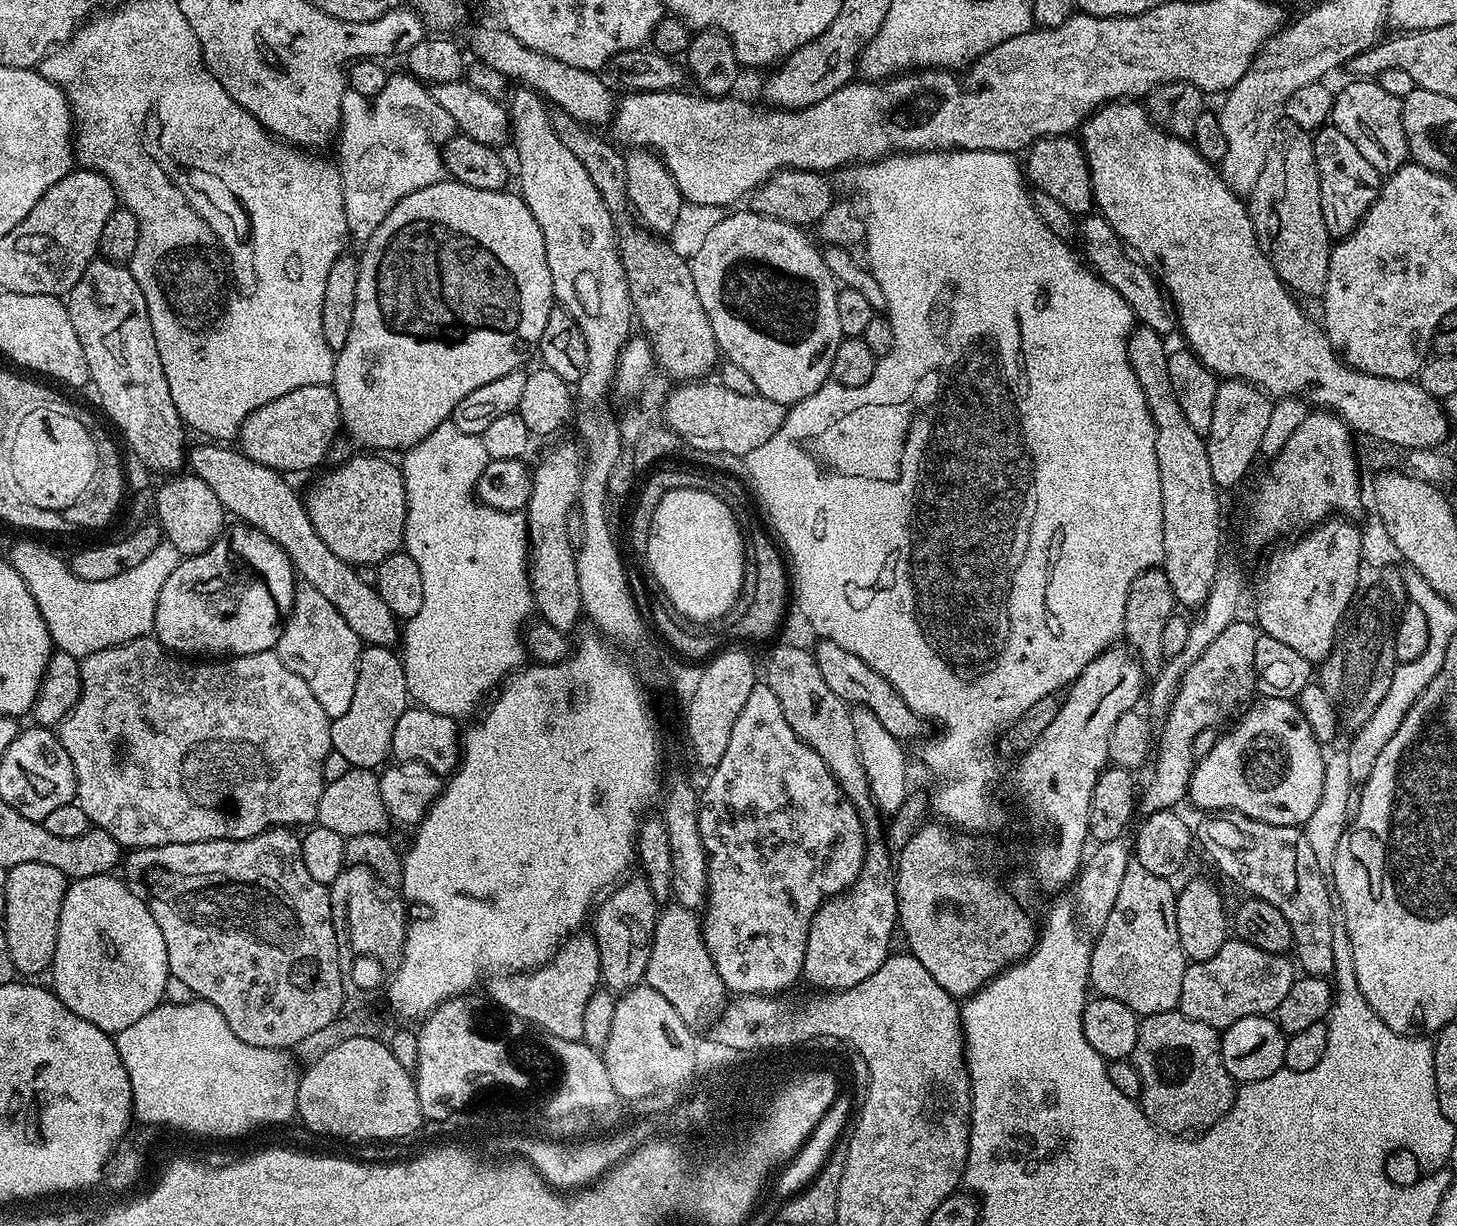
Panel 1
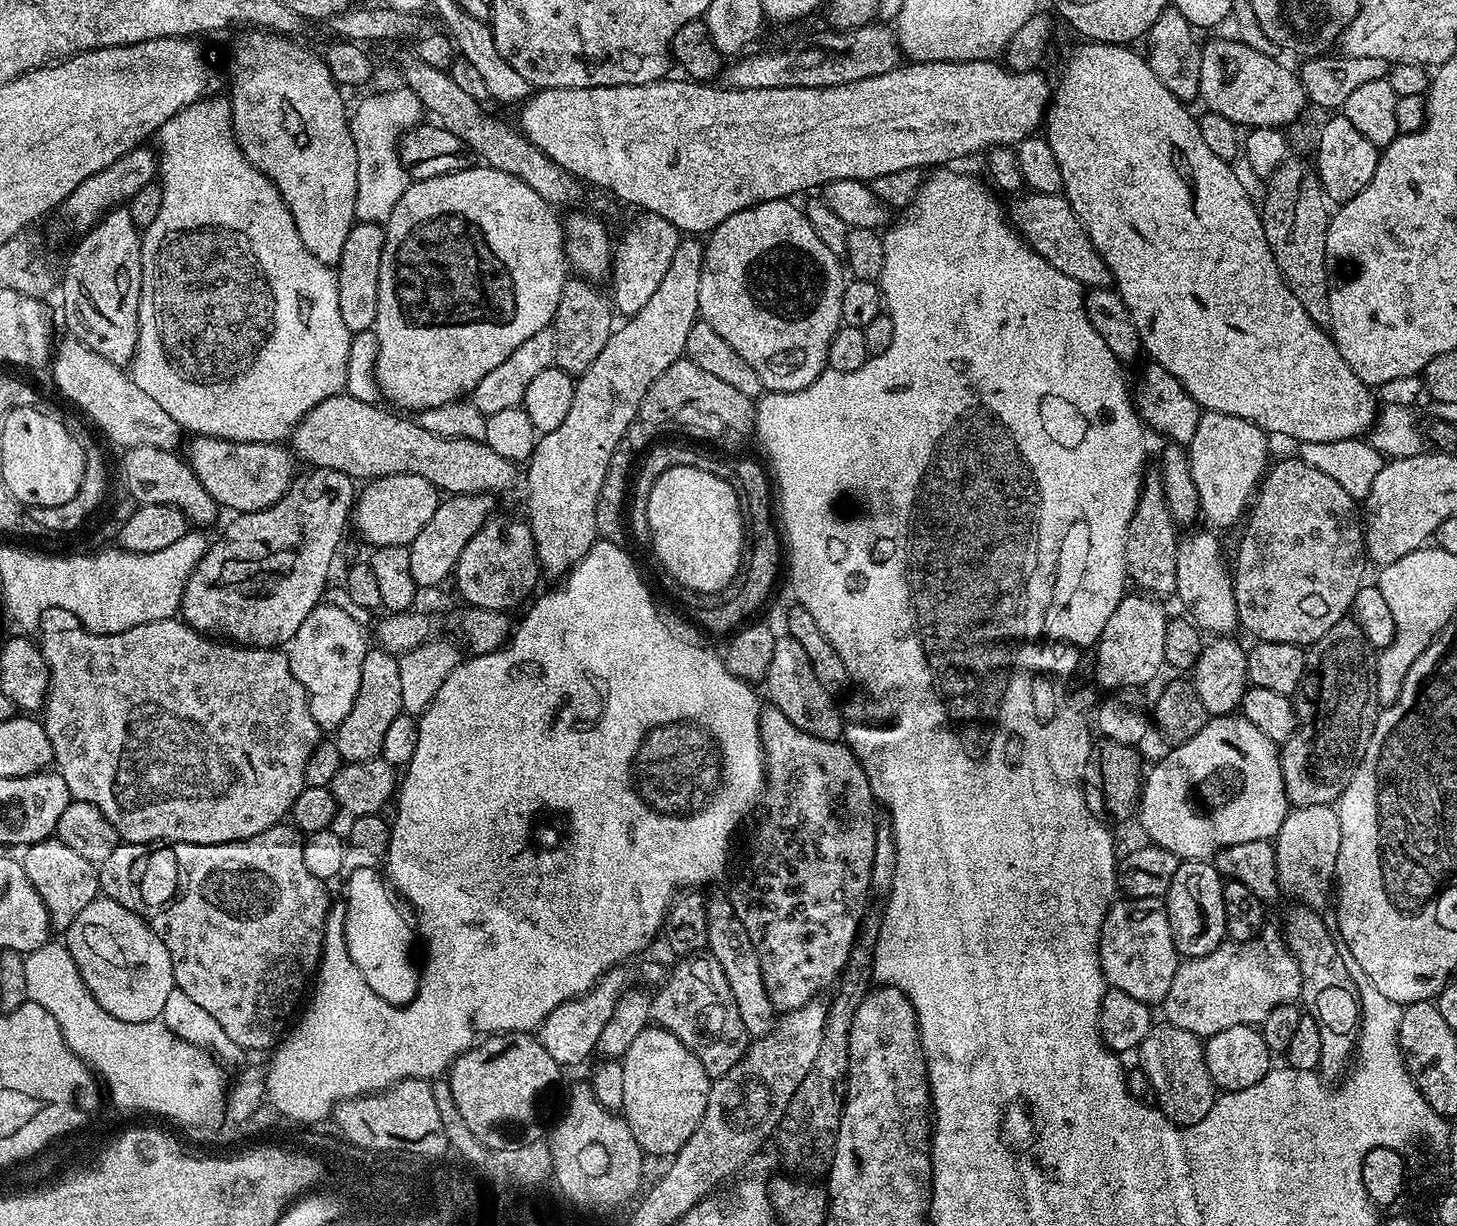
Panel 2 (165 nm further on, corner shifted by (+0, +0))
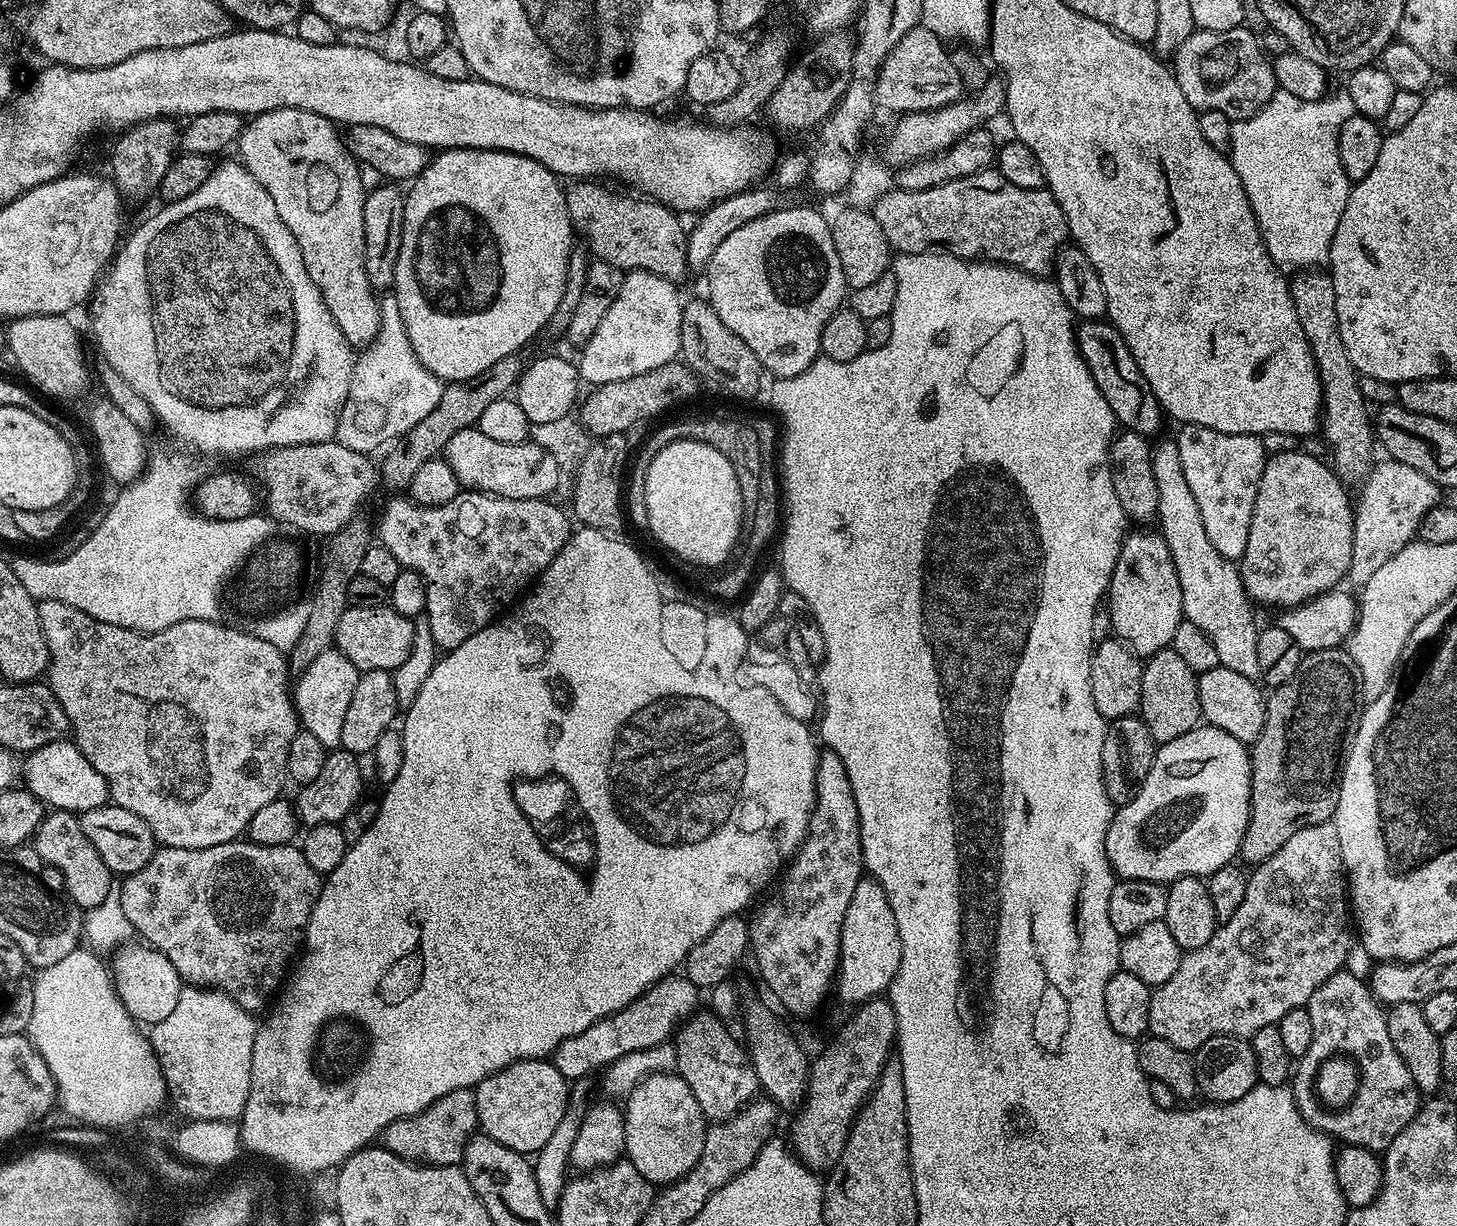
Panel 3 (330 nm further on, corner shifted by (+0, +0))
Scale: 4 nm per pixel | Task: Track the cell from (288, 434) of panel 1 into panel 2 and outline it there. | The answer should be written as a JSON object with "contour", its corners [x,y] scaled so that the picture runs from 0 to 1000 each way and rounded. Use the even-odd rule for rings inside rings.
{"contour":[[[238,321],[218,328],[201,349],[200,368],[211,378],[209,379],[235,383],[244,393],[270,387],[287,387],[303,402],[311,405],[329,401],[343,403],[353,393],[355,379],[336,367],[332,360],[296,352],[285,342],[279,343],[277,340],[279,338],[258,332],[261,331]]]}

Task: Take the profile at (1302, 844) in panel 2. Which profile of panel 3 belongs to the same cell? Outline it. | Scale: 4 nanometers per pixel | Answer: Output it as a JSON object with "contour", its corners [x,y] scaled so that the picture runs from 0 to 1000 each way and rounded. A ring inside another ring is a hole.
{"contour":[[[914,670],[905,674],[896,674],[894,677],[891,677],[891,680],[885,680],[885,684],[880,690],[880,693],[877,693],[877,697],[874,697],[869,703],[863,705],[859,709],[855,723],[855,732],[852,732],[852,739],[850,739],[850,742],[847,742],[845,749],[839,751],[835,756],[830,768],[828,768],[828,772],[813,776],[809,785],[809,791],[806,791],[806,794],[803,794],[803,798],[800,798],[800,801],[791,808],[789,814],[788,842],[791,845],[803,850],[803,853],[809,853],[812,858],[816,860],[820,859],[822,855],[824,855],[834,845],[858,847],[863,840],[866,840],[866,837],[876,835],[880,830],[880,827],[885,827],[885,824],[896,821],[898,815],[902,811],[902,808],[905,808],[907,804],[907,801],[910,801],[910,798],[913,798],[922,790],[929,769],[929,754],[927,750],[927,725],[924,720],[921,690],[918,688],[918,677],[916,671]]]}

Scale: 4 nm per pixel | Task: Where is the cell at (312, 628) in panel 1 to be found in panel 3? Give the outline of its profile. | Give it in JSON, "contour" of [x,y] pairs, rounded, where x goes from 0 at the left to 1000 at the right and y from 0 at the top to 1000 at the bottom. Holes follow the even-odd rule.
{"contour":[[[230,528],[223,530],[210,543],[210,546],[205,549],[204,556],[202,558],[202,573],[203,576],[203,583],[208,596],[216,599],[218,605],[226,612],[233,610],[233,603],[235,602],[235,591],[237,586],[237,579],[240,576],[240,569],[243,569],[243,560],[246,560],[247,546],[240,540]]]}

